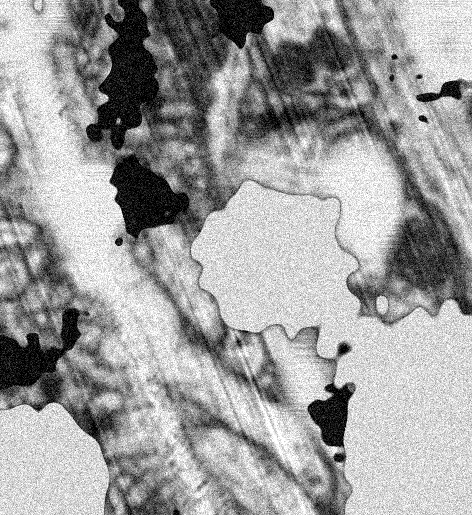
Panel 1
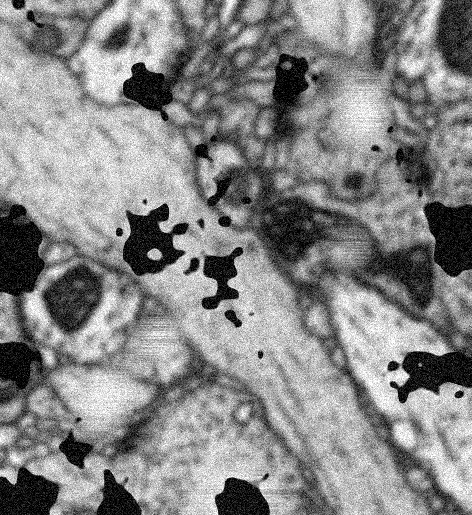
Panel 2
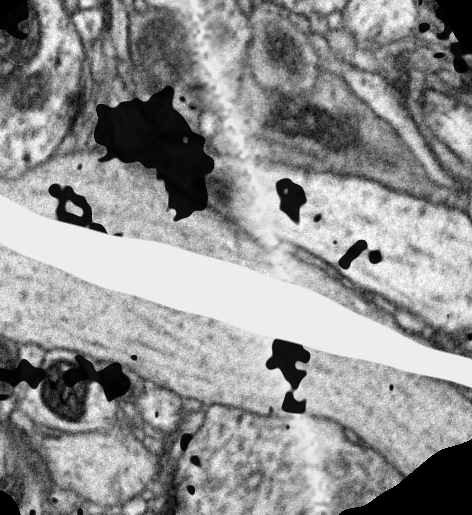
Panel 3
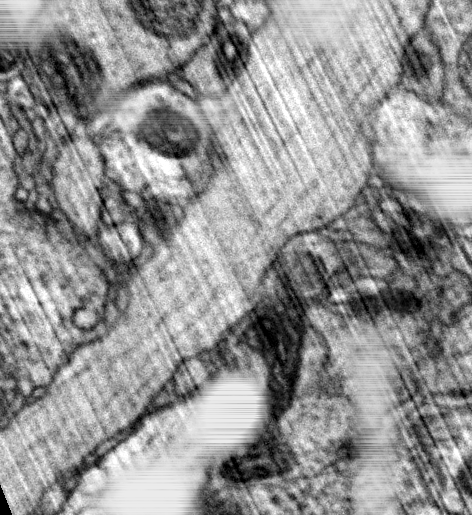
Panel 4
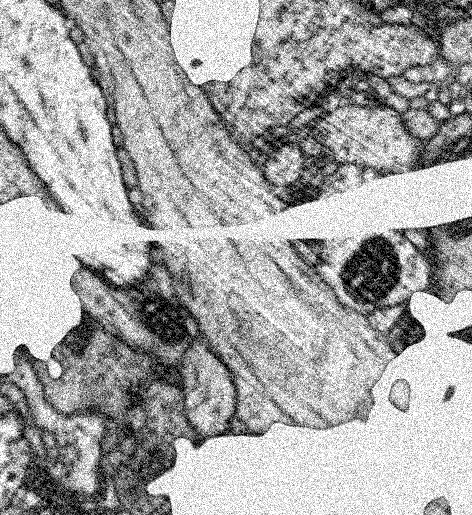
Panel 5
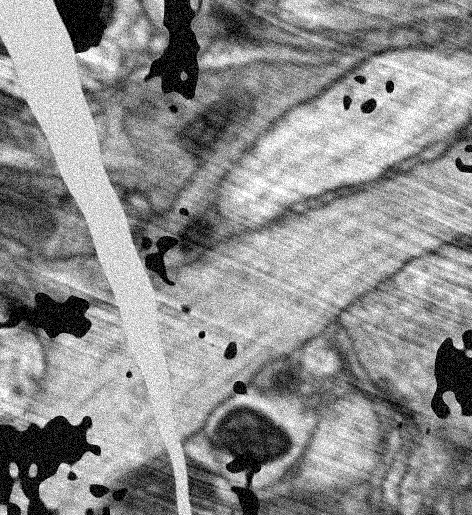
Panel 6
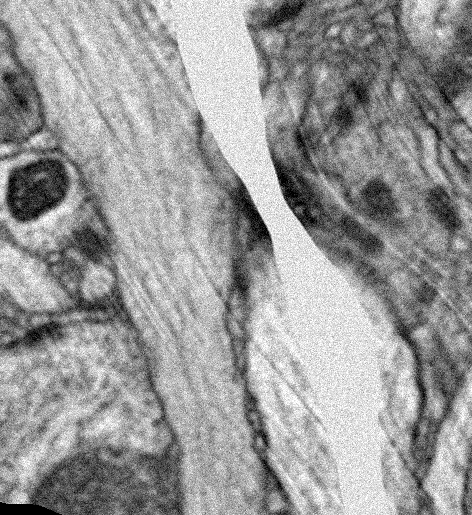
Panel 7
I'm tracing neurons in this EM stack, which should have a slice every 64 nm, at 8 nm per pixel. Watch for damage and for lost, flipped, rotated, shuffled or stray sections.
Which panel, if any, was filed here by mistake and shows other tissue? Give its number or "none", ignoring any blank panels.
1

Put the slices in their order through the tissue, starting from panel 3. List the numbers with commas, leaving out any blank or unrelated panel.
3, 6, 5, 7, 2, 4

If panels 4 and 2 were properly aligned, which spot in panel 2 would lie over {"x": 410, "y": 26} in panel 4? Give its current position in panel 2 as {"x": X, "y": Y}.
{"x": 14, "y": 39}

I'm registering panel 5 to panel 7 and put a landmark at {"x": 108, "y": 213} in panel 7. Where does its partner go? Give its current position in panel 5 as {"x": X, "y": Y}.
{"x": 293, "y": 261}

